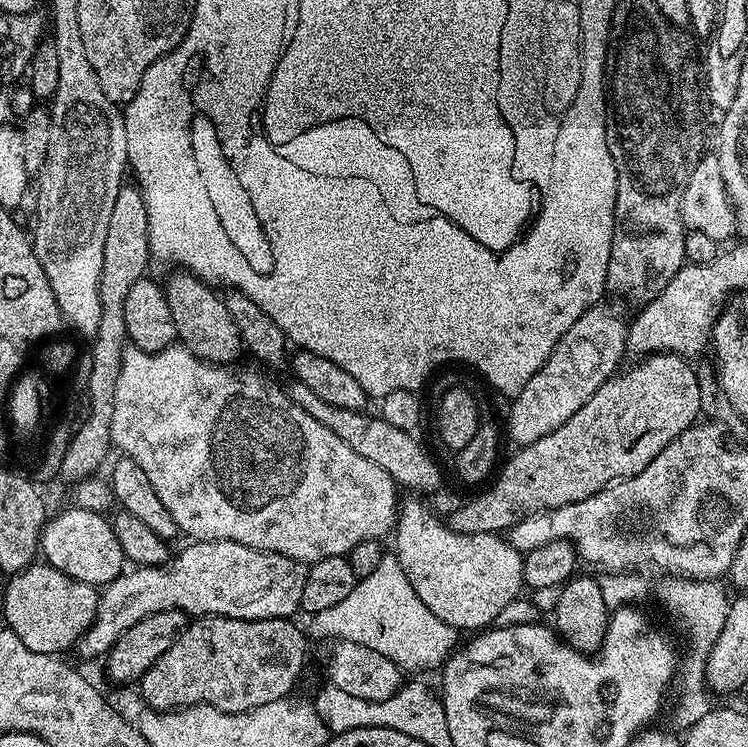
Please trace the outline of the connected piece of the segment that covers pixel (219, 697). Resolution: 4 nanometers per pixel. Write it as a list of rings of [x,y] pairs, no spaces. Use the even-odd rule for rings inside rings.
[[[202,616],[193,619],[183,634],[146,670],[138,681],[140,692],[149,709],[174,712],[190,704],[209,704],[223,712],[249,712],[266,702],[278,702],[289,695],[304,668],[304,655],[308,644],[304,636],[292,625],[291,619],[239,620],[225,616]]]

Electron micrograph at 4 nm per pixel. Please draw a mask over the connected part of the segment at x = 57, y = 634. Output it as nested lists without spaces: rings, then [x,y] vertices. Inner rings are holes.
[[[33,562],[15,573],[4,588],[4,620],[7,631],[22,638],[22,646],[38,654],[64,654],[80,641],[80,635],[92,625],[96,617],[98,592],[70,574],[62,574],[46,562]]]

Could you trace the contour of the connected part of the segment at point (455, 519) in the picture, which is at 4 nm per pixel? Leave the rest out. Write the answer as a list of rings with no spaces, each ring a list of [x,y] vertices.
[[[653,352],[650,356],[637,359],[635,363],[633,368],[625,367],[617,371],[606,383],[598,386],[590,402],[586,402],[578,414],[566,418],[558,430],[546,434],[546,438],[538,438],[538,442],[517,447],[516,453],[508,461],[503,461],[491,483],[480,490],[485,492],[478,493],[473,500],[453,510],[452,517],[446,520],[448,527],[468,535],[492,532],[504,534],[530,514],[558,506],[570,506],[570,502],[582,502],[582,498],[598,494],[609,484],[638,474],[667,444],[674,442],[678,434],[697,423],[702,412],[700,376],[688,365],[691,363],[685,357],[672,352]]]

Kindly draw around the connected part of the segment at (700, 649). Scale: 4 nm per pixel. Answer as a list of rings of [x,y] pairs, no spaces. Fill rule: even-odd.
[[[664,578],[660,584],[660,600],[668,607],[672,616],[680,619],[684,632],[688,635],[688,653],[683,653],[679,665],[678,688],[680,684],[680,705],[672,712],[672,720],[677,729],[687,730],[700,718],[706,716],[712,708],[709,689],[704,682],[704,663],[708,661],[708,651],[714,642],[718,642],[718,634],[722,634],[722,625],[726,623],[726,614],[730,596],[724,593],[720,580],[690,580],[687,578]]]

